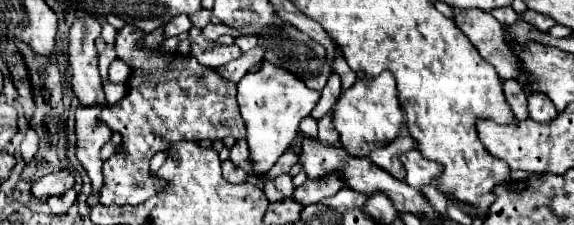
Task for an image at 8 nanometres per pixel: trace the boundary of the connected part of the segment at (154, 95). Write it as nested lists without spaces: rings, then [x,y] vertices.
[[[126,24],[122,30],[118,30],[116,34],[116,56],[126,62],[130,66],[130,76],[126,80],[126,96],[114,104],[114,106],[104,106],[100,112],[100,122],[108,124],[108,128],[112,132],[118,132],[122,136],[122,150],[114,152],[106,162],[104,162],[104,188],[100,192],[100,204],[110,206],[110,204],[140,204],[148,198],[152,198],[154,194],[160,192],[160,188],[164,188],[164,180],[156,180],[156,176],[152,176],[150,172],[150,160],[156,152],[160,150],[168,150],[172,144],[188,140],[188,142],[202,142],[202,140],[210,140],[214,142],[224,140],[226,136],[232,136],[234,140],[246,138],[246,128],[244,128],[244,120],[240,116],[238,110],[238,102],[236,102],[236,82],[224,80],[216,70],[212,68],[204,68],[194,56],[190,54],[178,54],[178,52],[164,52],[162,54],[162,42],[164,42],[164,26],[160,26],[156,32],[152,32],[154,36],[158,36],[158,44],[144,48],[142,52],[134,52],[134,44],[138,40],[138,28],[132,28],[132,24]]]

